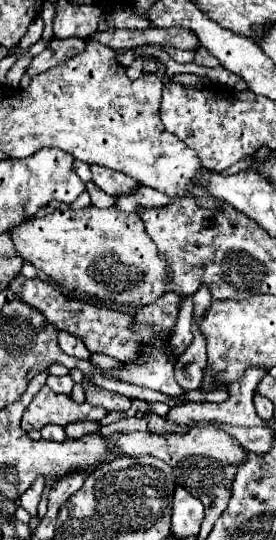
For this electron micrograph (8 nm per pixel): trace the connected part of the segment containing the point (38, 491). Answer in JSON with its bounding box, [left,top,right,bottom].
[20,479,44,517]

